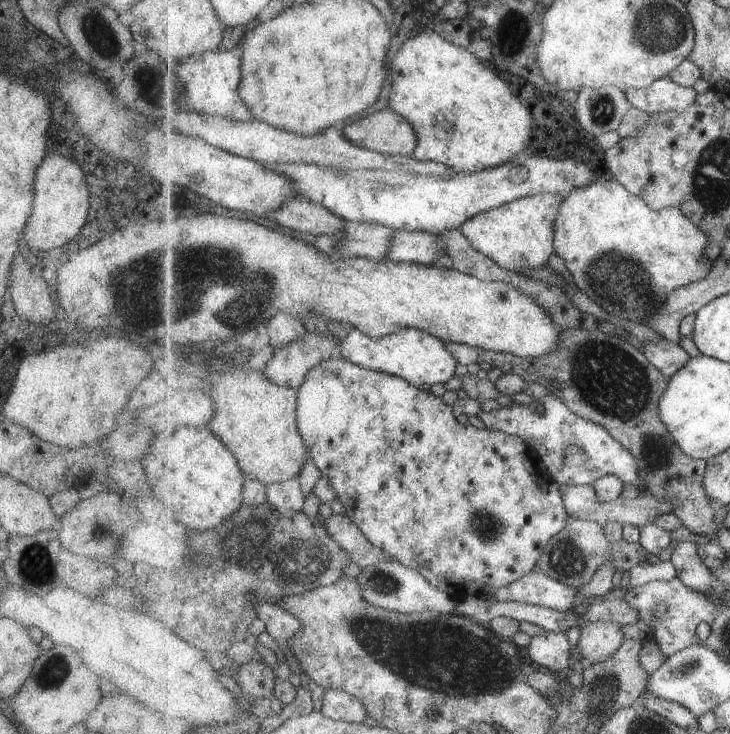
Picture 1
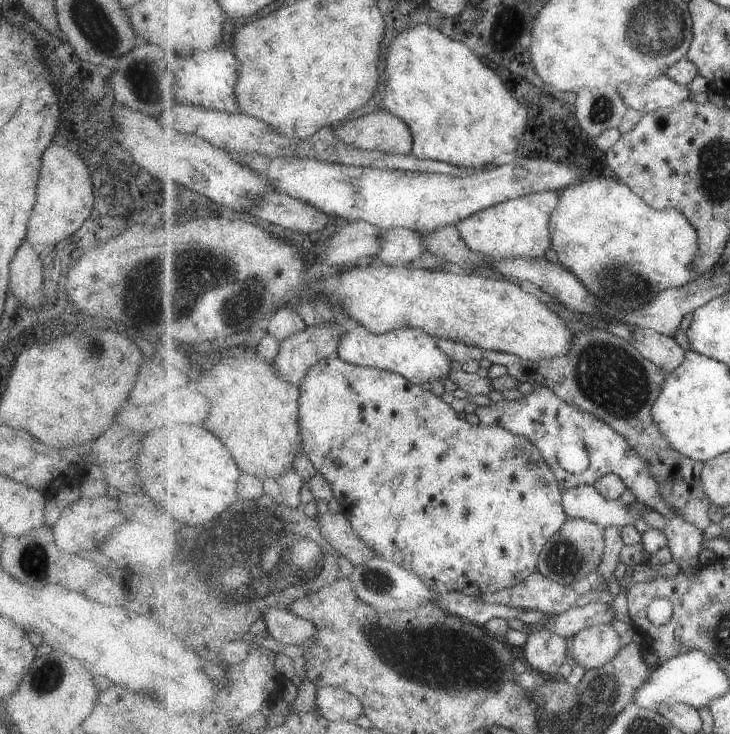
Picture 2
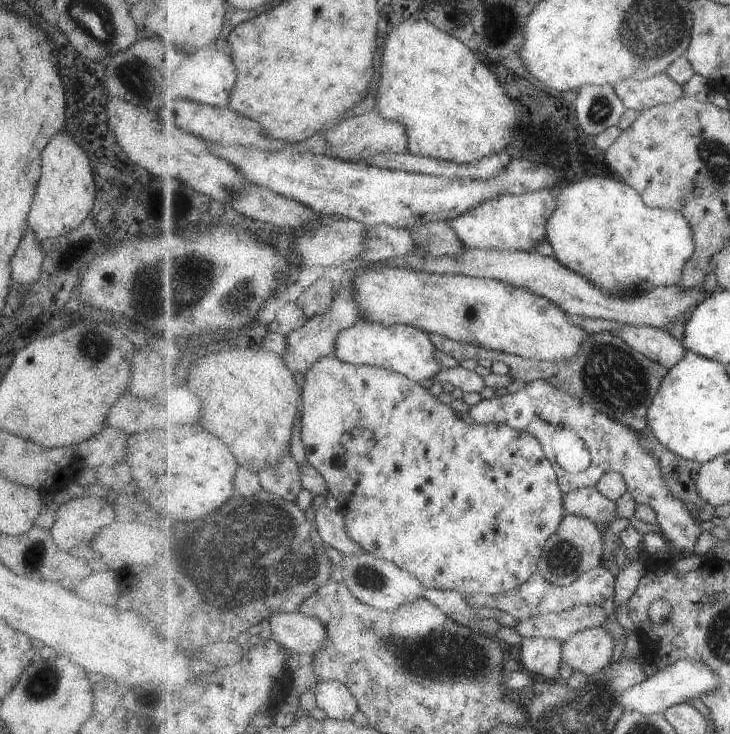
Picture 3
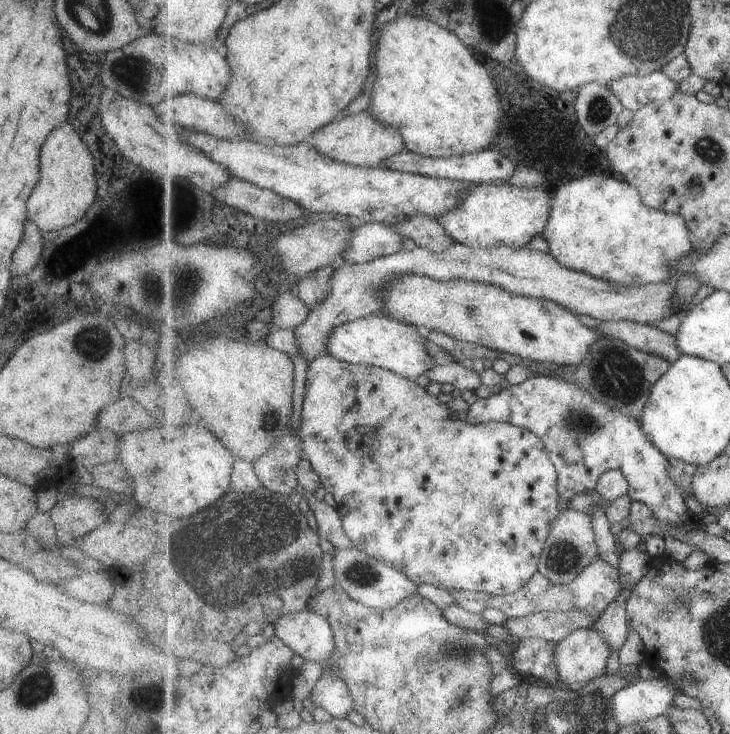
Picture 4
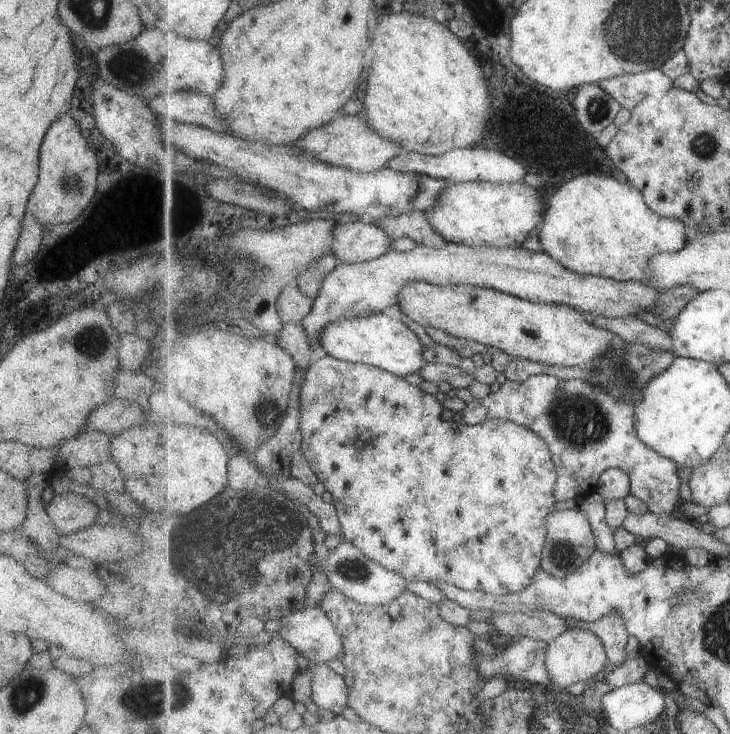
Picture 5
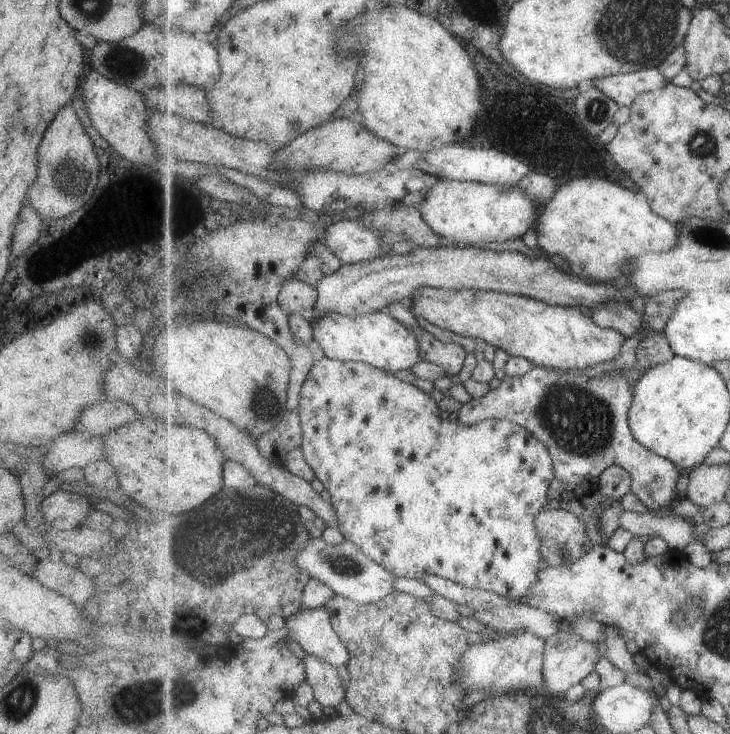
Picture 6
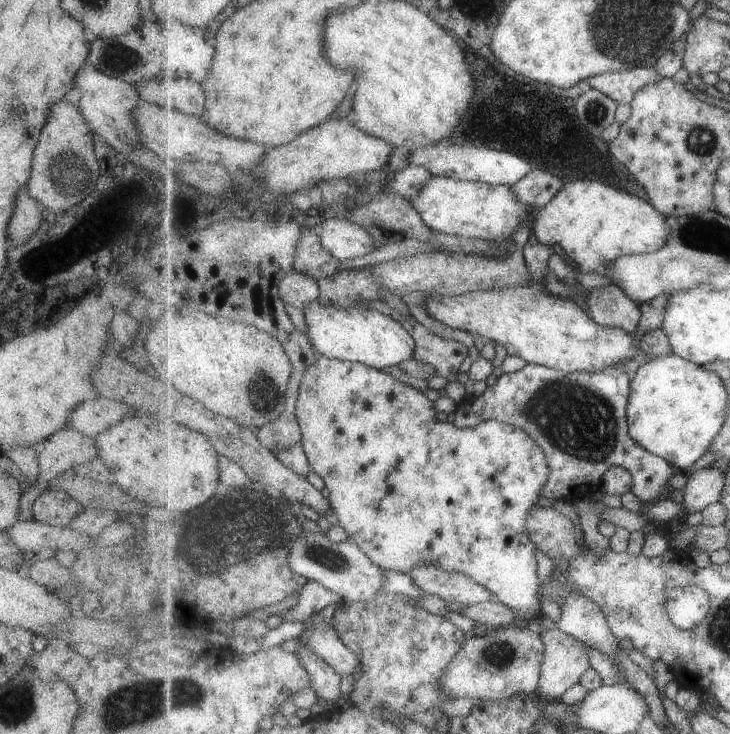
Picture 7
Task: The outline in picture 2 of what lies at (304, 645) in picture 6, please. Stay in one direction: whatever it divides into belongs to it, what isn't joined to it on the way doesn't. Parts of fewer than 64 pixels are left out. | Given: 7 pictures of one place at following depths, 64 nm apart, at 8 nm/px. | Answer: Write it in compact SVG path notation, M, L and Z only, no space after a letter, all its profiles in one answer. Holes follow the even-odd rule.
M287 608L267 609L262 619L267 626L267 633L285 646L300 646L316 633L315 624Z

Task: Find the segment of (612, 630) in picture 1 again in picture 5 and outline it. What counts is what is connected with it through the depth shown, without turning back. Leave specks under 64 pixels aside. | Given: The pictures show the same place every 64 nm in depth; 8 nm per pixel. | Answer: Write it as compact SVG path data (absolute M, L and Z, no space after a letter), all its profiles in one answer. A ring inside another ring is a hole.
M571 629L549 643L546 665L552 678L552 686L555 691L566 690L575 682L585 684L589 679L598 675L609 660L606 646L601 637L591 630Z

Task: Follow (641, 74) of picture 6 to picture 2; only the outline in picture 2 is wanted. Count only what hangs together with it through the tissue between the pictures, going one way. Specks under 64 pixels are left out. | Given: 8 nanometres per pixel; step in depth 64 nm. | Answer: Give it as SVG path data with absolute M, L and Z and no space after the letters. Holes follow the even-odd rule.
M669 75L660 76L645 86L623 83L618 86L618 91L629 107L642 113L676 108L693 95L688 85L679 84Z

